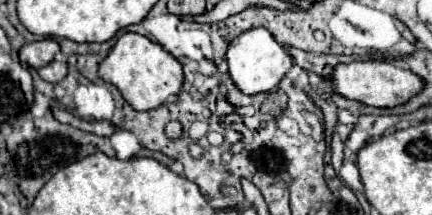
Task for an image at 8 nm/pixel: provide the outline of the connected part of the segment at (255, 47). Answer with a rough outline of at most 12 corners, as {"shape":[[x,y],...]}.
{"shape":[[265,28],[237,36],[229,76],[243,94],[273,90],[293,66]]}

